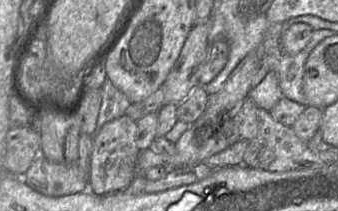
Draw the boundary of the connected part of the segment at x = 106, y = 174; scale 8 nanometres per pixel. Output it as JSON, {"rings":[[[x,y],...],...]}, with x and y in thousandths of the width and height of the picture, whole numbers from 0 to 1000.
{"rings":[[[376,545],[311,583],[275,645],[275,706],[266,749],[263,905],[311,924],[376,891],[405,825],[405,744],[414,706],[402,678],[405,573]]]}

